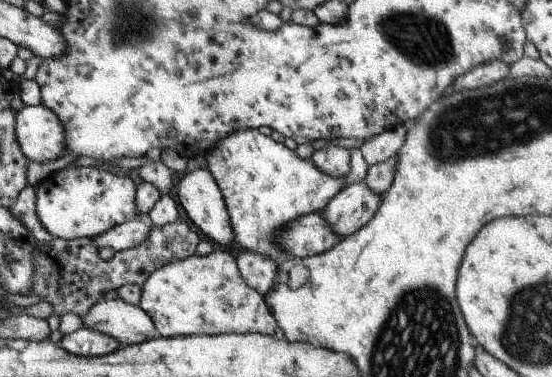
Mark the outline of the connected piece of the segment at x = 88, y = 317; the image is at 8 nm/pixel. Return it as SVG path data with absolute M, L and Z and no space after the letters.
M120 298L96 301L82 318L82 326L112 337L120 346L138 344L156 336L150 317Z

